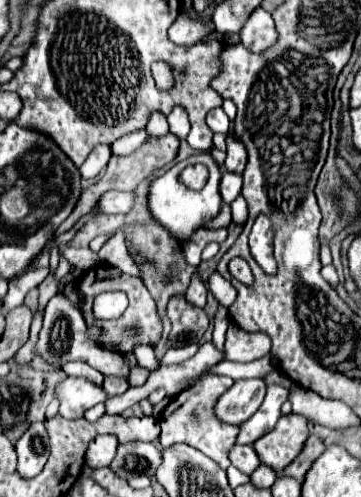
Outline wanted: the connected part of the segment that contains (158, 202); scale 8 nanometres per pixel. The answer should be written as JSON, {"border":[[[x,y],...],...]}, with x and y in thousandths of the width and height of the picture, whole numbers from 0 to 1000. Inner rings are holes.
{"border":[[[546,308],[546,312],[529,312],[524,320],[479,332],[457,352],[435,356],[418,364],[413,372],[413,388],[407,388],[407,416],[413,416],[413,429],[418,437],[446,453],[457,457],[479,481],[490,485],[496,497],[512,493],[512,485],[535,473],[535,465],[546,465],[562,449],[584,445],[590,437],[601,437],[618,404],[612,404],[612,392],[607,392],[607,360],[612,360],[612,348],[607,348],[607,336],[601,328],[590,324],[590,316],[579,308]],[[535,328],[562,328],[573,332],[579,340],[579,360],[573,360],[573,372],[557,380],[557,384],[529,384],[518,380],[501,364],[496,364],[496,348],[518,336],[518,332],[535,332]]]}

